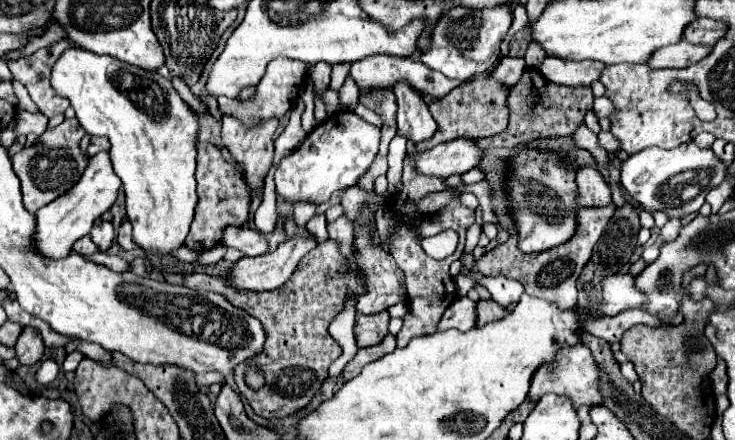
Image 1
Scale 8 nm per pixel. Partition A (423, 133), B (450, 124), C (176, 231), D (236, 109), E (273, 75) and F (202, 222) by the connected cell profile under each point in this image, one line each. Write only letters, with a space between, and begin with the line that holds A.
A
B
C
D E
F

